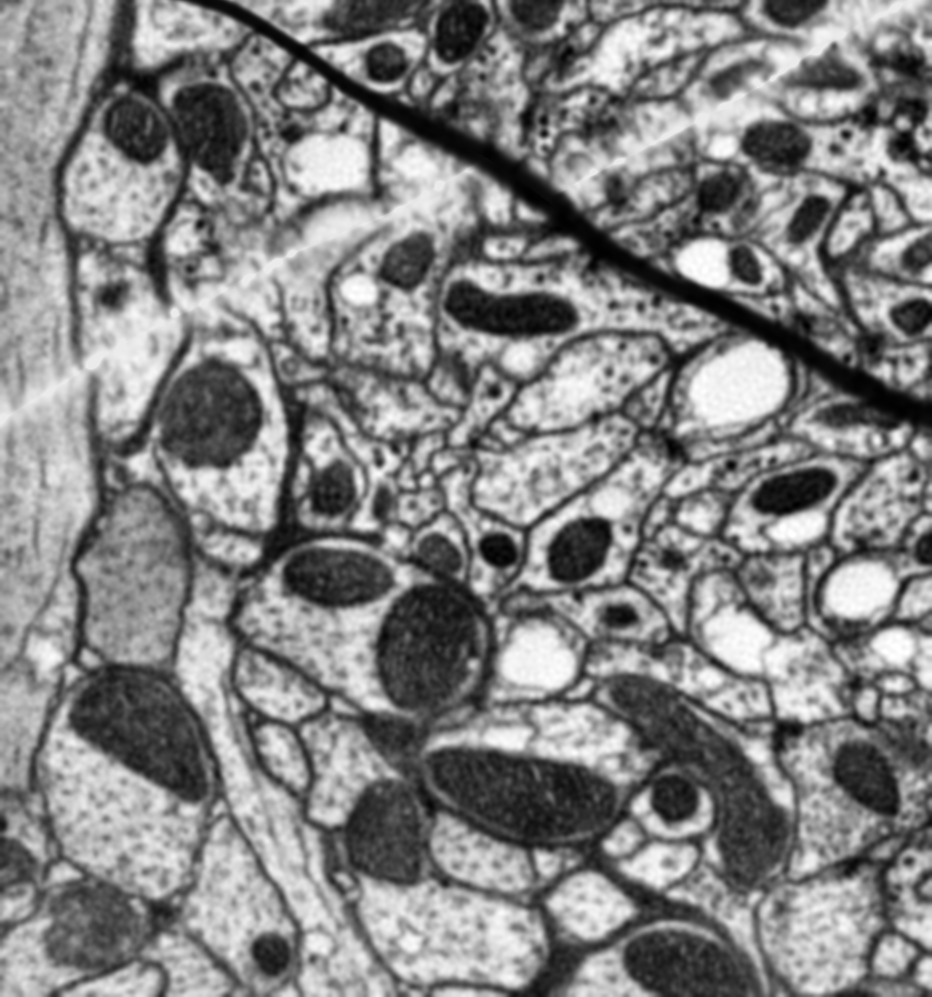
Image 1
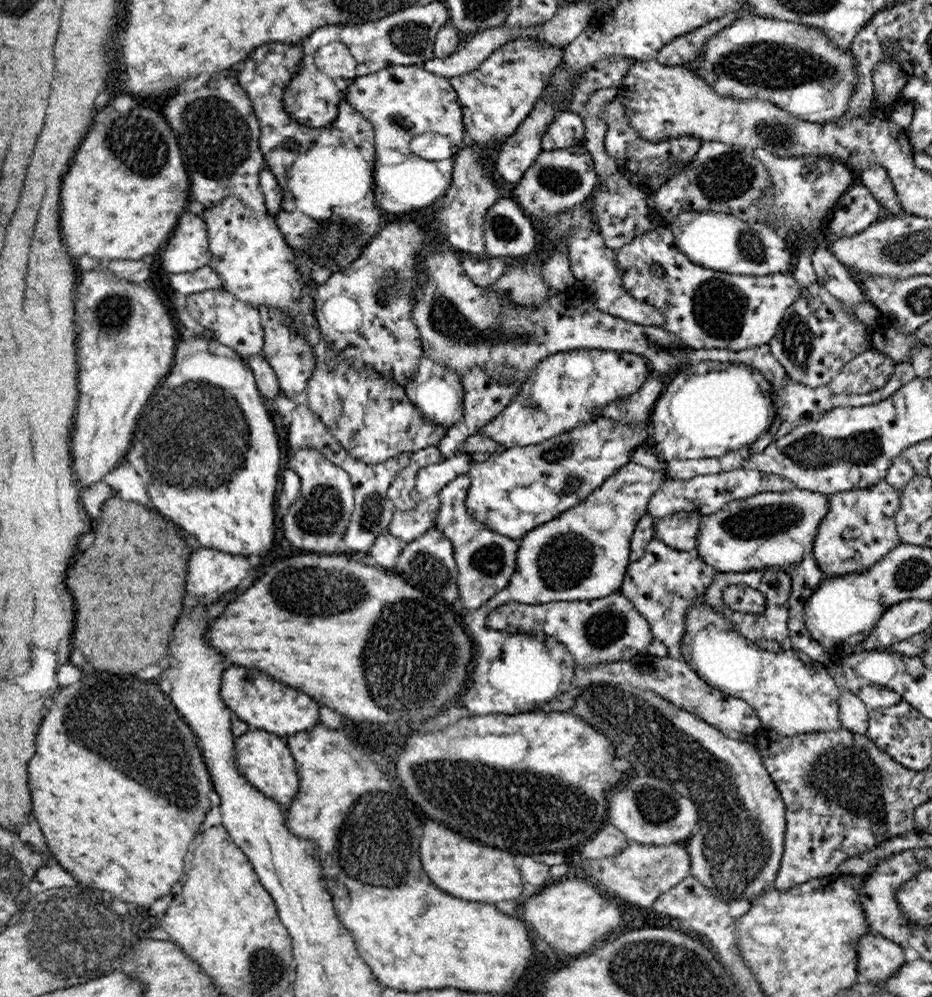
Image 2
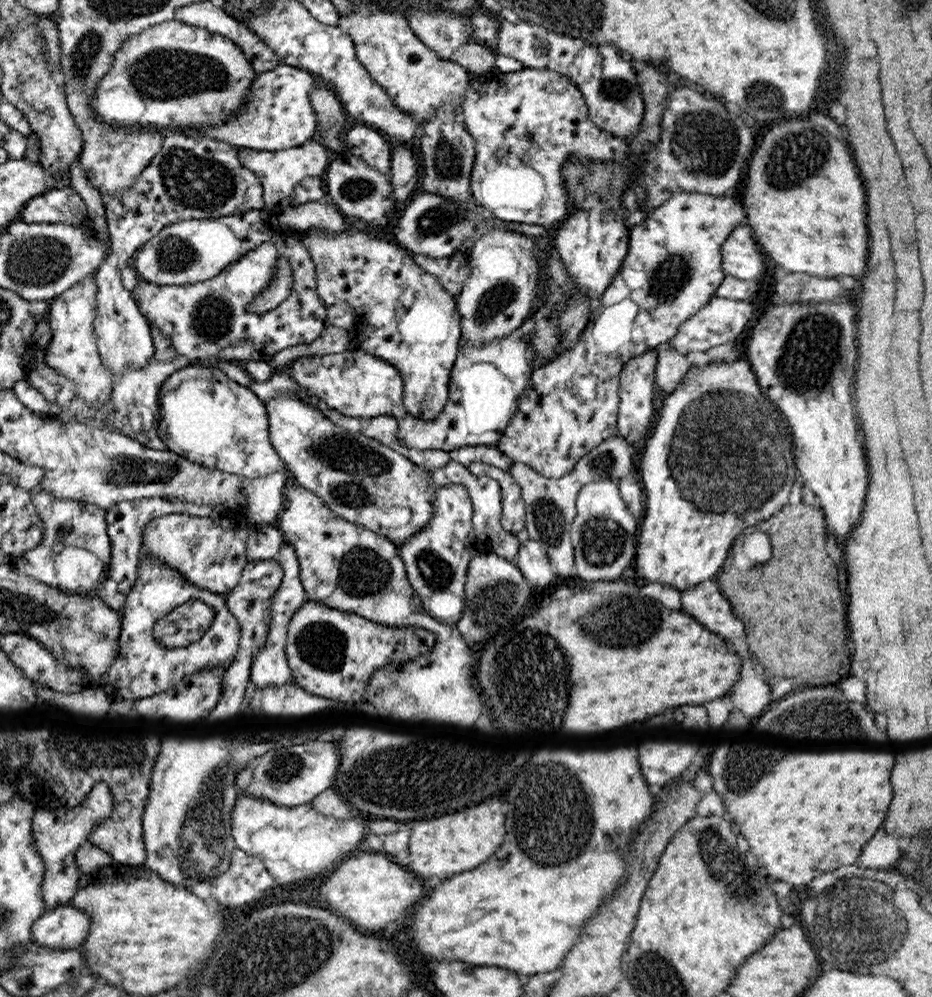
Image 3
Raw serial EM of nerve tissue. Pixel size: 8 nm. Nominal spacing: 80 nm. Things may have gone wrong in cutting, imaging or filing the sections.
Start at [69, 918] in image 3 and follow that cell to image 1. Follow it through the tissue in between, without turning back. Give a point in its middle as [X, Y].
[893, 956]

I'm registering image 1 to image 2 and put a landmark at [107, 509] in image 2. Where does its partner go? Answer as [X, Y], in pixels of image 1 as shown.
[124, 492]

